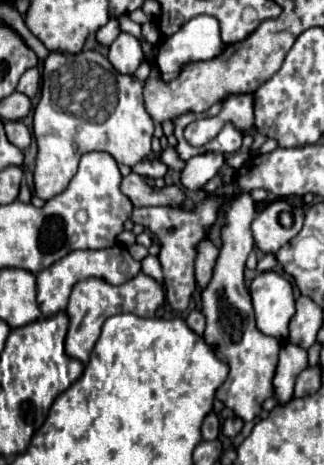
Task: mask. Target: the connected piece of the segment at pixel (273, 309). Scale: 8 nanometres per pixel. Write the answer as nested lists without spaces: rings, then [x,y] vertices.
[[[264,271],[252,281],[250,295],[258,329],[264,335],[276,337],[278,341],[286,341],[290,319],[296,313],[290,281],[276,271]]]

